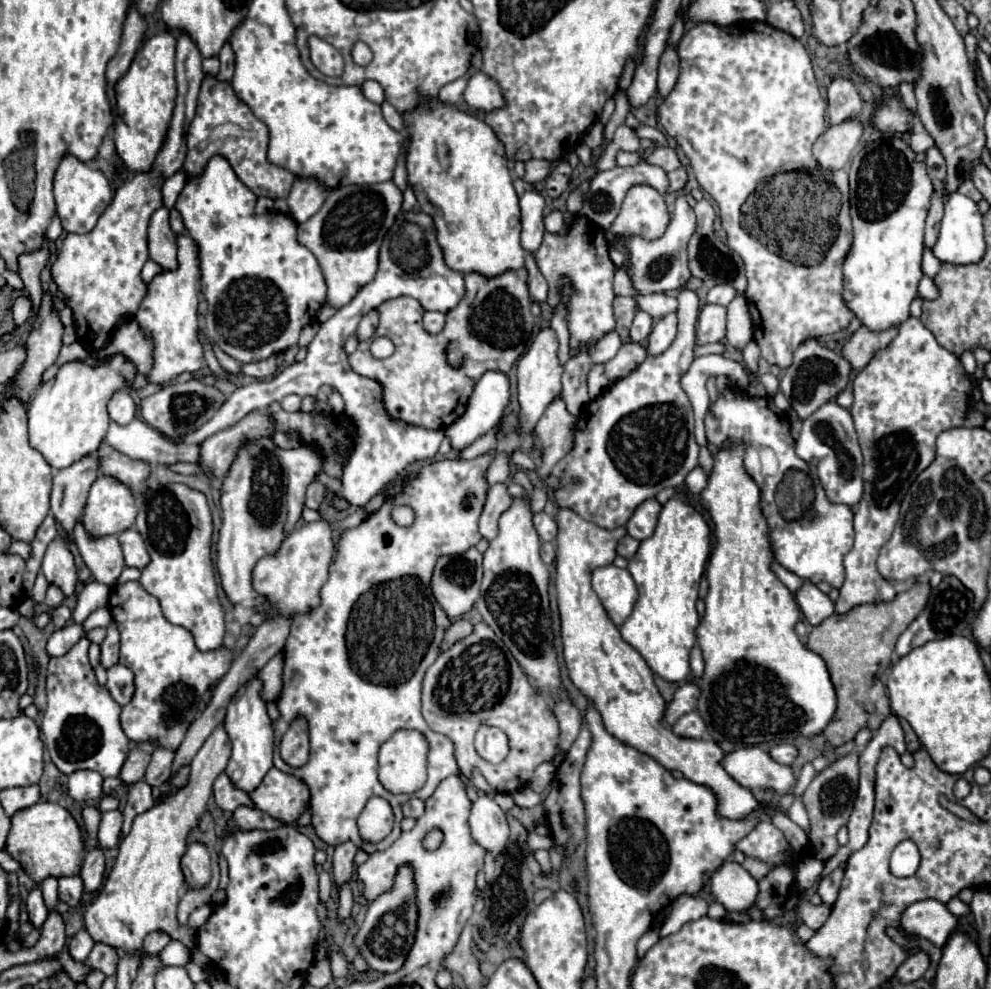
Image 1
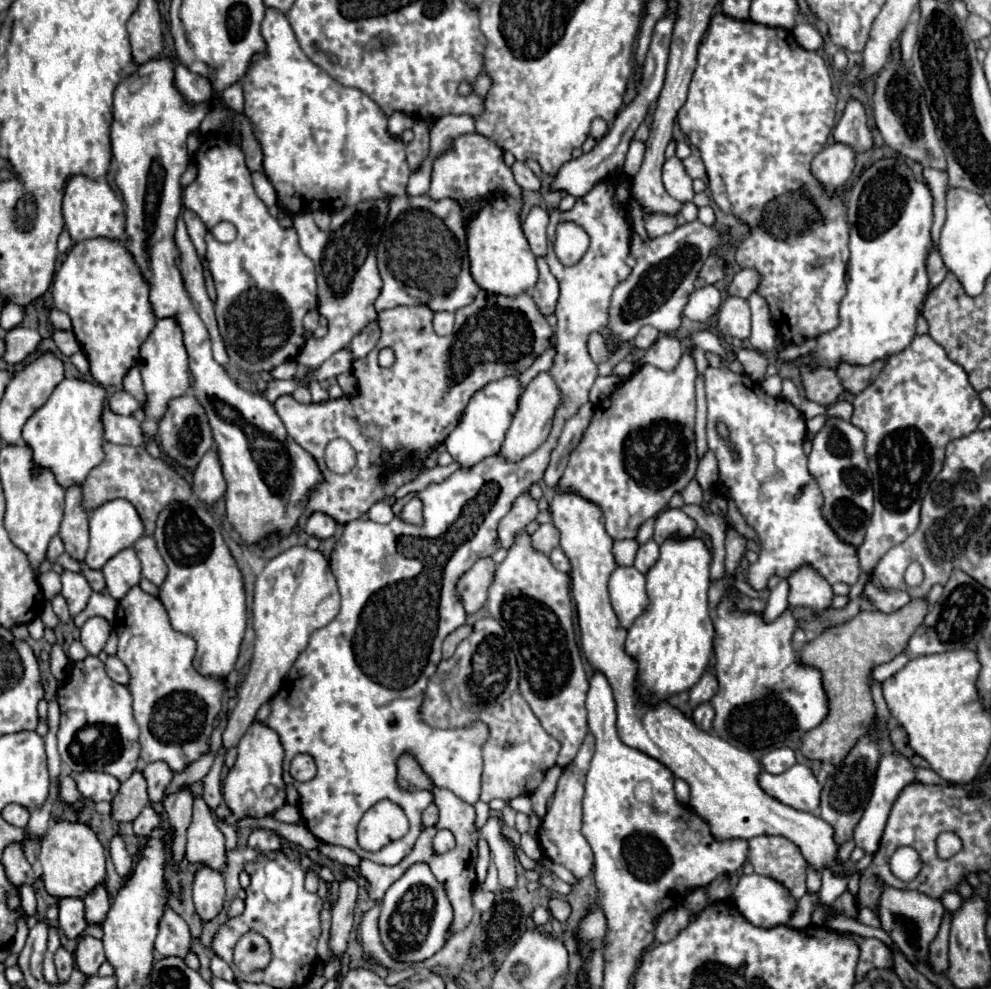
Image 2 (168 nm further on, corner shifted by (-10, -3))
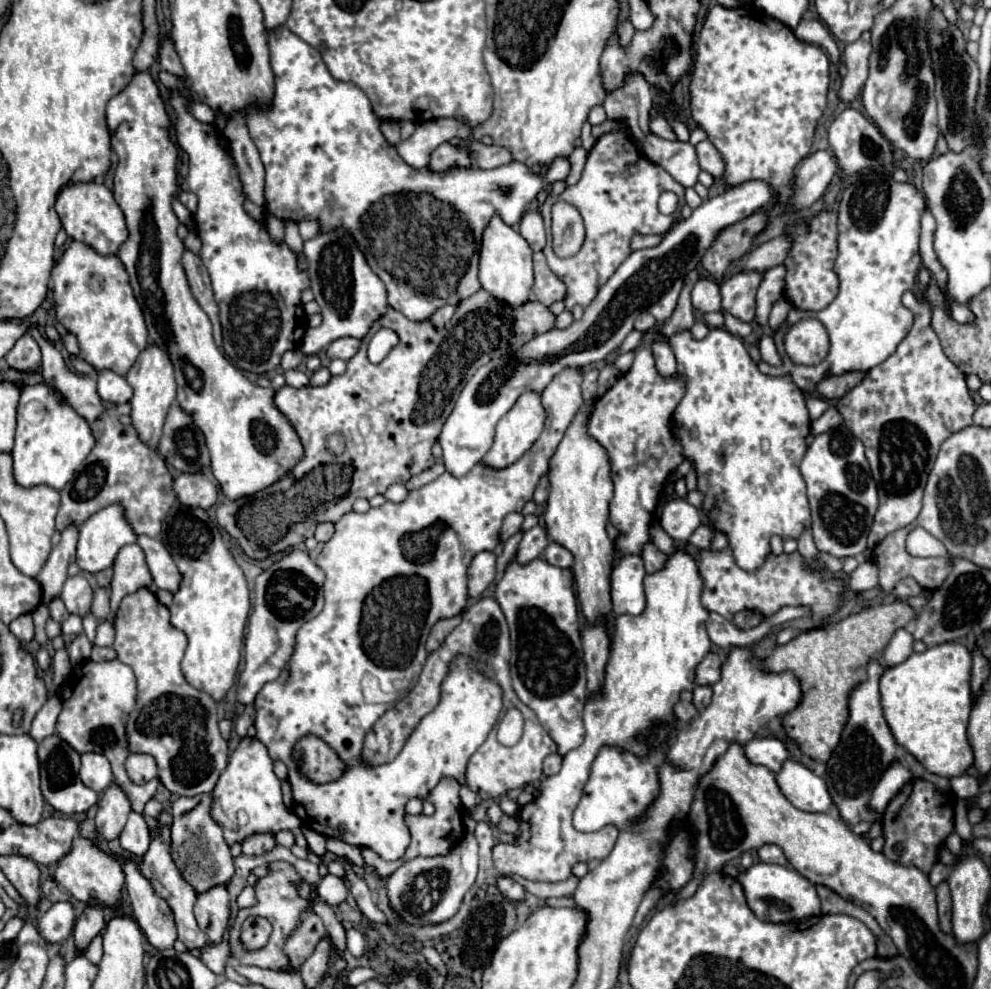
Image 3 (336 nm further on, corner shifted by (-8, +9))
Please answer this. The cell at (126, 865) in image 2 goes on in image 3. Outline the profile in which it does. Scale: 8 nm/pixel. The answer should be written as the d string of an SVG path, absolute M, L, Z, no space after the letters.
M120 856L120 866L126 876L128 900L148 942L158 950L170 948L176 942L176 920L170 906L150 888L150 880L138 872L136 858Z

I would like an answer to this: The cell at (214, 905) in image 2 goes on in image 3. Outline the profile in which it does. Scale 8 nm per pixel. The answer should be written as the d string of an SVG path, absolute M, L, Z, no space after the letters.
M218 884L218 888L210 888L210 892L196 894L194 914L196 914L198 926L208 936L208 940L220 942L220 938L228 926L228 918L230 918L226 886Z

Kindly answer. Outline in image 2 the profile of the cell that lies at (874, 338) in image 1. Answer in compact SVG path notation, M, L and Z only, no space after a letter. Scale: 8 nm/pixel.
M876 360L870 366L850 366L850 364L840 364L836 368L836 374L840 378L840 384L846 392L850 394L860 394L884 368L884 360Z

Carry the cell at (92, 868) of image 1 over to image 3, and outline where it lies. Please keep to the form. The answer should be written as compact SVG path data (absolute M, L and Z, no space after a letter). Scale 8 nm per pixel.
M88 904L86 910L82 912L82 916L78 918L74 932L72 932L76 948L84 950L90 944L90 940L102 932L104 926L106 926L106 920L104 920L102 904Z

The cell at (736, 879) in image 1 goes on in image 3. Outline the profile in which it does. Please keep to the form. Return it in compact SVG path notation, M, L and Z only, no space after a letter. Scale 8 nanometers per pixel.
M758 862L742 870L738 874L738 882L744 888L750 910L764 922L792 922L792 920L802 920L820 914L820 900L814 884L792 868Z

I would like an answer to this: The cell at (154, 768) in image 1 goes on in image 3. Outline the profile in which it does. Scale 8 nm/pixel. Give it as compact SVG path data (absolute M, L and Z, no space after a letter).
M130 754L126 760L126 770L134 784L146 784L158 774L156 760L150 754Z

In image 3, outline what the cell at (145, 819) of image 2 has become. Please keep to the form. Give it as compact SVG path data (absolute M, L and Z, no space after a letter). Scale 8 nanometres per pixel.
M130 812L128 822L120 834L120 844L130 854L146 854L150 846L150 828L140 812Z

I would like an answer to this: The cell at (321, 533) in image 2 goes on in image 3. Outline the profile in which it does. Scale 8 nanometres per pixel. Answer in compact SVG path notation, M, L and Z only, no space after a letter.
M322 522L322 524L316 526L316 534L314 534L314 536L316 536L318 542L326 542L326 540L332 538L332 534L334 534L334 524Z

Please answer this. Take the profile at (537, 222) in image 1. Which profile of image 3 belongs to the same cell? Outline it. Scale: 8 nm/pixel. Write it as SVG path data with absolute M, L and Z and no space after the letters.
M528 210L520 220L520 234L526 238L530 248L534 252L542 250L546 244L546 232L544 232L544 220L540 210Z

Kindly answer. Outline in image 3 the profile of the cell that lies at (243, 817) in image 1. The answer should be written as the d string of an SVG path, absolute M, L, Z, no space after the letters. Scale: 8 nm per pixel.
M254 834L242 842L242 852L248 856L256 856L272 850L274 846L276 846L276 840L272 834Z

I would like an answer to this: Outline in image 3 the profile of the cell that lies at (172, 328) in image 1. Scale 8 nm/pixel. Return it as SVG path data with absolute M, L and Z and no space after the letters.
M148 344L146 350L138 356L136 364L126 374L126 380L134 390L134 396L130 400L132 424L140 436L140 440L146 442L150 448L156 448L158 440L162 436L166 412L168 412L170 404L176 400L174 366L170 364L170 356L166 356L166 348L158 348L158 344Z

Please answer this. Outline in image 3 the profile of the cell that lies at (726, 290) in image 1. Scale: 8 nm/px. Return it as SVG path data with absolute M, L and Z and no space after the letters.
M778 236L762 246L756 246L746 260L744 272L766 272L778 264L784 262L786 254L790 250L790 238L788 236Z

